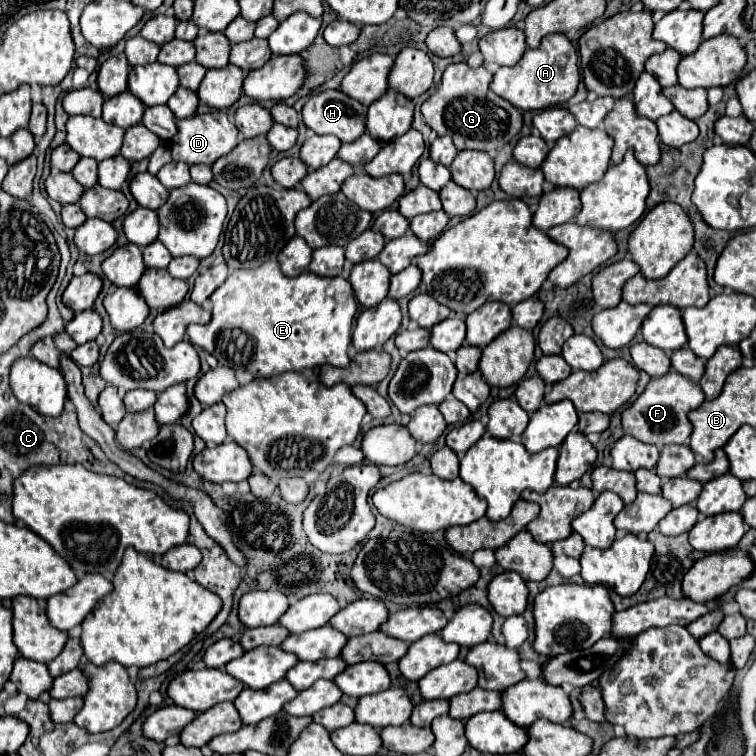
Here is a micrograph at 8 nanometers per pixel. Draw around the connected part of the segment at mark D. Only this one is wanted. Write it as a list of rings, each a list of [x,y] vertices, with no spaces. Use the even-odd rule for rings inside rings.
[[[213,110],[209,114],[197,114],[191,118],[177,120],[177,134],[171,140],[173,160],[185,164],[207,164],[211,166],[217,158],[229,154],[239,144],[239,130],[233,122],[229,122],[223,110]]]

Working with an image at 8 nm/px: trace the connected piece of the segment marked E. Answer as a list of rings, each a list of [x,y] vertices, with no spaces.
[[[277,260],[265,262],[253,270],[235,270],[213,294],[213,318],[209,324],[191,324],[187,328],[189,340],[211,352],[219,364],[233,370],[249,370],[257,376],[277,376],[283,372],[303,372],[325,364],[345,368],[349,364],[347,348],[351,344],[355,298],[351,284],[343,276],[324,277],[313,272],[303,272],[295,278],[281,274]]]

